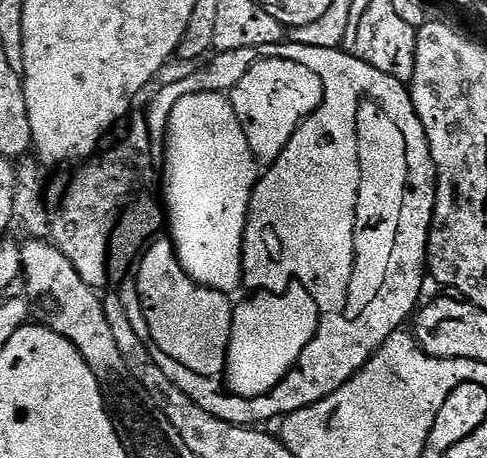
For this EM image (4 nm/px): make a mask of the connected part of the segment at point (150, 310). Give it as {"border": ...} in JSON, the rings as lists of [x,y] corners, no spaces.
{"border":[[[164,244],[155,247],[150,251],[150,258],[146,260],[145,266],[142,266],[142,291],[139,295],[140,300],[146,301],[146,326],[149,328],[149,334],[153,347],[163,355],[171,356],[181,365],[187,374],[193,374],[202,379],[206,377],[215,377],[221,375],[226,369],[226,357],[228,356],[228,348],[230,347],[230,333],[232,332],[232,322],[234,320],[234,306],[229,302],[227,295],[220,290],[210,290],[207,286],[196,288],[194,296],[182,296],[176,299],[176,292],[170,292],[172,286],[168,288],[168,292],[164,294],[164,298],[156,294],[156,278],[168,278],[172,272],[172,258],[168,253],[168,248]]]}

